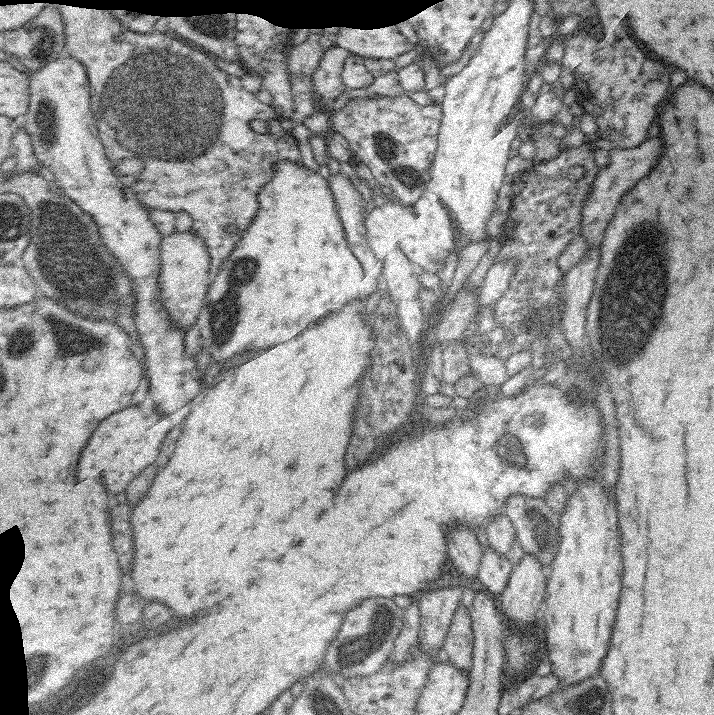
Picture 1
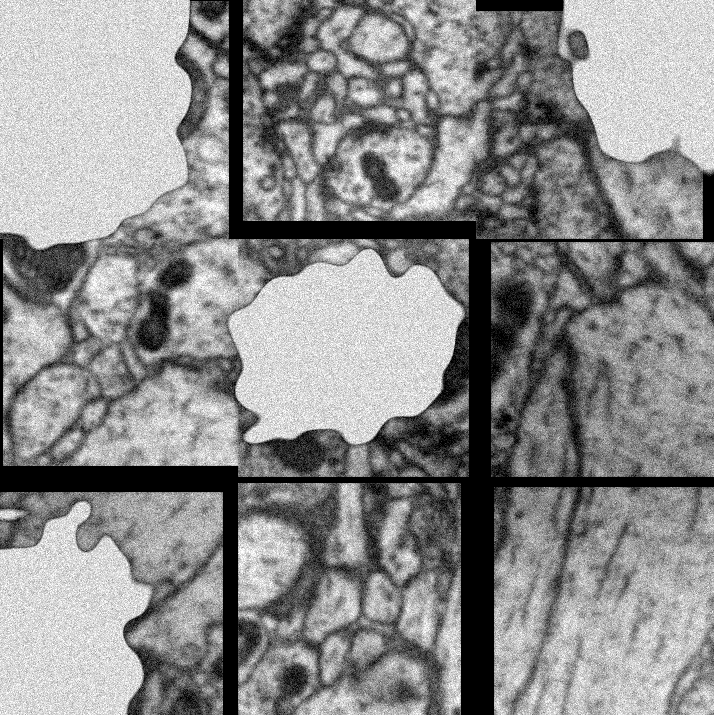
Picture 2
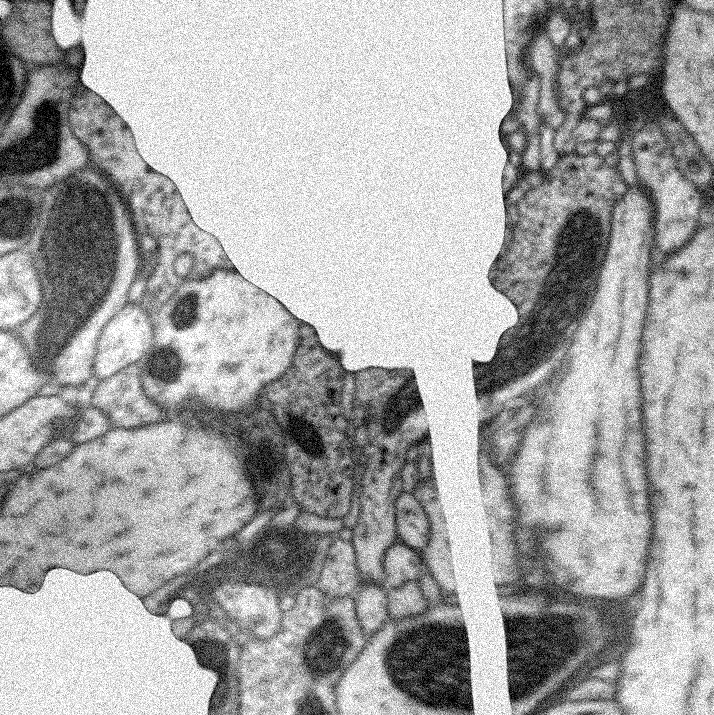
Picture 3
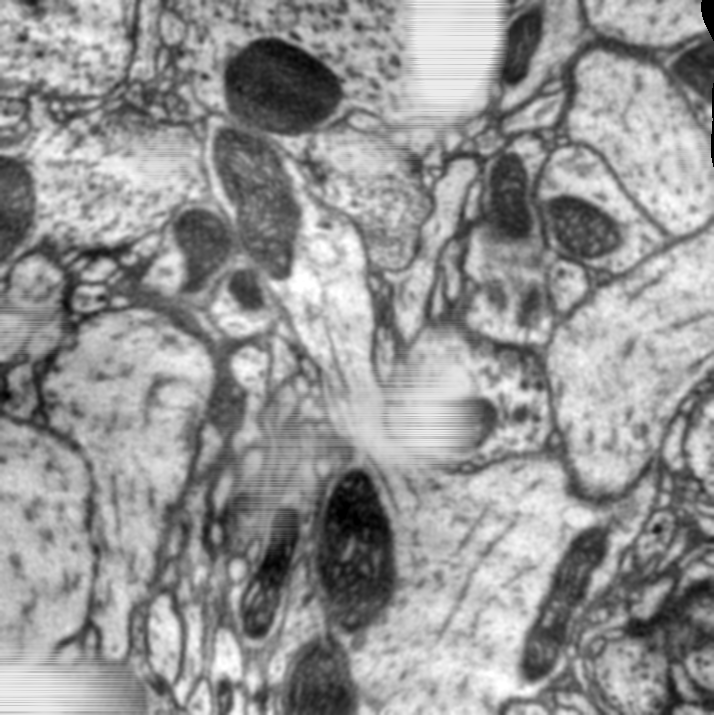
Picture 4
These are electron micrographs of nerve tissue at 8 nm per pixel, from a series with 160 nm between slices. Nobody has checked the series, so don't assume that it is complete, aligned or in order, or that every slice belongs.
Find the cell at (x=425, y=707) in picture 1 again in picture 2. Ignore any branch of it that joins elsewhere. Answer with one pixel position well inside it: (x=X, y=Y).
(x=390, y=708)

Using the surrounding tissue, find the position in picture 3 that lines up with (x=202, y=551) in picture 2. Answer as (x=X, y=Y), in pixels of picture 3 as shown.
(x=238, y=535)

